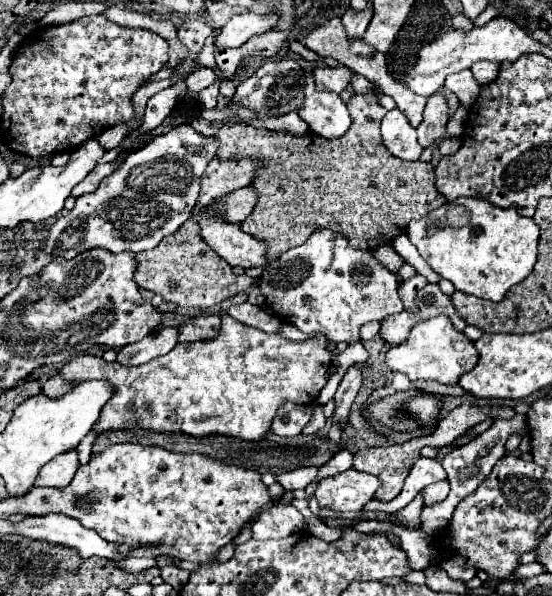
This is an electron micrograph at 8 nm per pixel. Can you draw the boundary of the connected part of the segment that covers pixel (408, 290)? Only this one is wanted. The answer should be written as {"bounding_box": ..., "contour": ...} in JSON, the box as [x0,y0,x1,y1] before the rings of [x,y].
{"bounding_box":[398,276,428,312],"contour":[[[414,276],[414,278],[410,278],[410,280],[404,280],[402,282],[402,286],[398,288],[398,292],[400,292],[400,296],[402,296],[402,302],[404,302],[404,308],[406,310],[410,310],[410,312],[414,312],[414,296],[416,296],[416,292],[418,292],[418,288],[422,288],[422,286],[426,286],[428,284],[428,280],[424,278],[424,276]]]}

